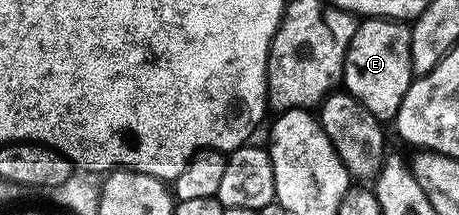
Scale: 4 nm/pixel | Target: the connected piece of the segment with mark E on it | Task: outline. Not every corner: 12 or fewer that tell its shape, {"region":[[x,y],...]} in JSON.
{"region":[[363,17],[345,93],[386,124],[416,75],[410,26]]}

